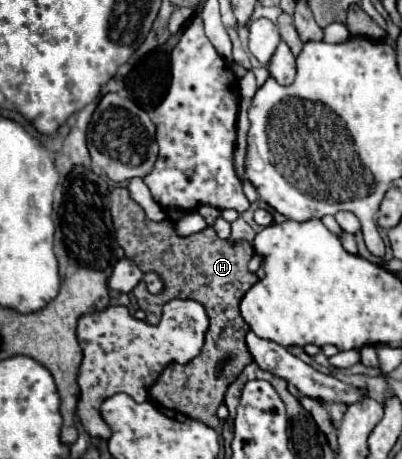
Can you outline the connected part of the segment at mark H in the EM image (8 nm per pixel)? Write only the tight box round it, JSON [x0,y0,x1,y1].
[111,187,257,427]

